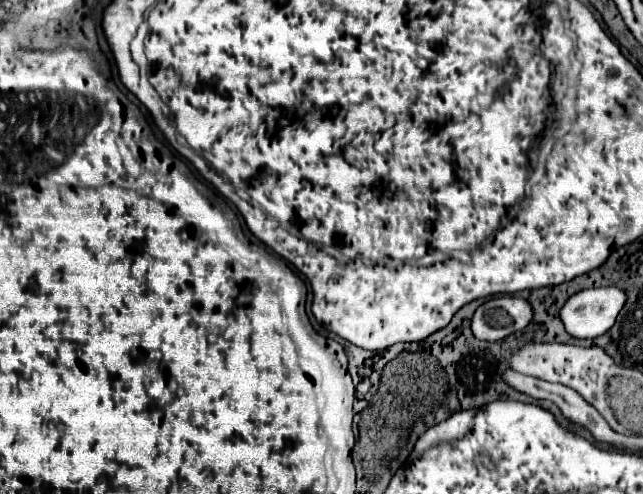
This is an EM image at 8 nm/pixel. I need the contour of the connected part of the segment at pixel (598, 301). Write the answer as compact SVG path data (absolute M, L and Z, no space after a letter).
M615 286L581 290L565 302L561 320L573 338L597 338L615 324L623 304L625 292Z

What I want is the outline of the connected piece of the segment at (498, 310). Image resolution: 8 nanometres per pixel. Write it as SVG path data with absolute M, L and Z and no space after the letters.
M497 296L475 310L471 316L471 330L477 340L495 342L523 330L531 318L531 306L523 298Z

